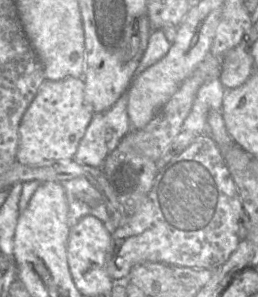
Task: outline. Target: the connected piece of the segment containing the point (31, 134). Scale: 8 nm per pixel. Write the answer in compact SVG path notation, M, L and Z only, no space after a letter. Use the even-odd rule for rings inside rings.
M68 77L45 81L26 109L19 125L16 161L33 166L40 163L71 161L77 151L94 112L84 98L83 79Z

